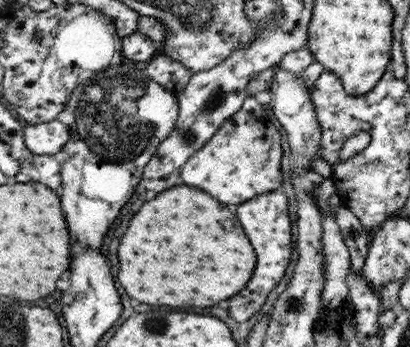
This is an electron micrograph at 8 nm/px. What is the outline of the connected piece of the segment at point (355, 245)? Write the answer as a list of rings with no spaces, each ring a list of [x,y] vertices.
[[[344,205],[332,211],[334,211],[334,217],[336,217],[336,223],[340,227],[344,243],[348,246],[351,268],[356,275],[362,275],[361,270],[366,256],[368,256],[372,229],[366,228],[352,210]]]

